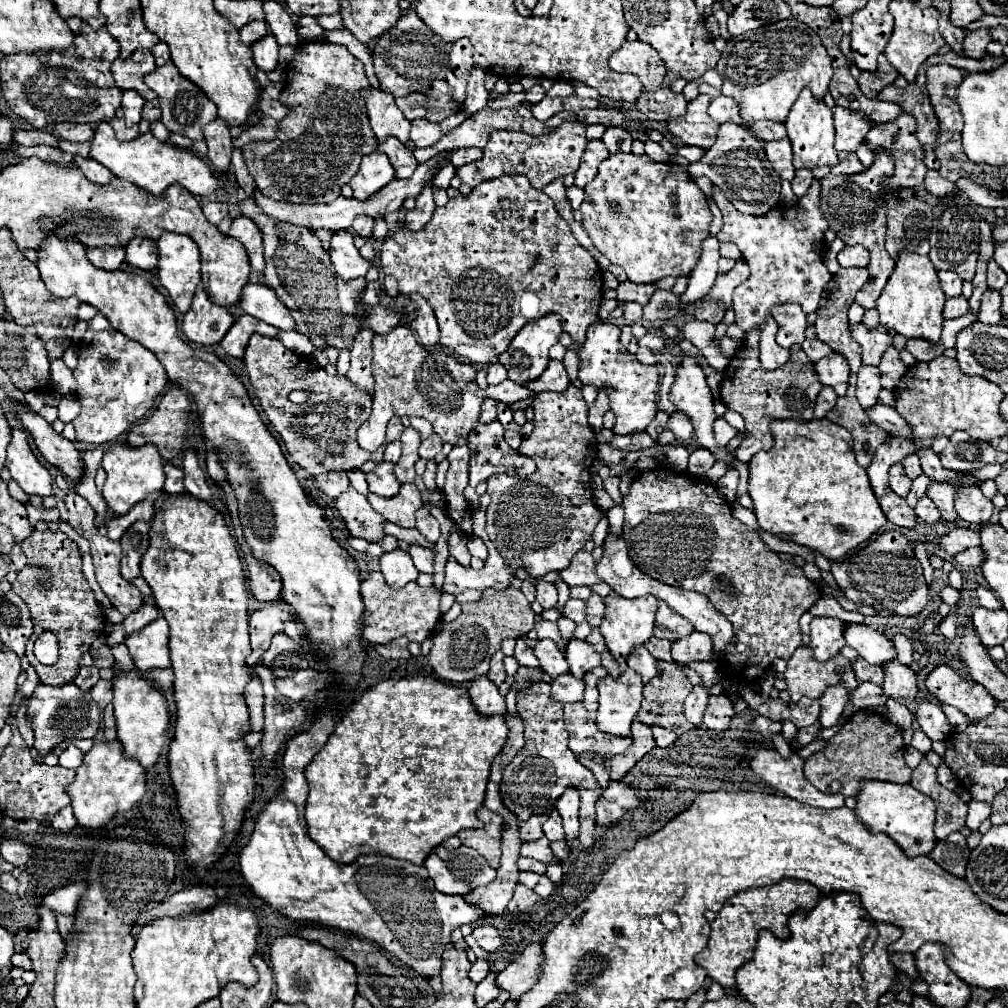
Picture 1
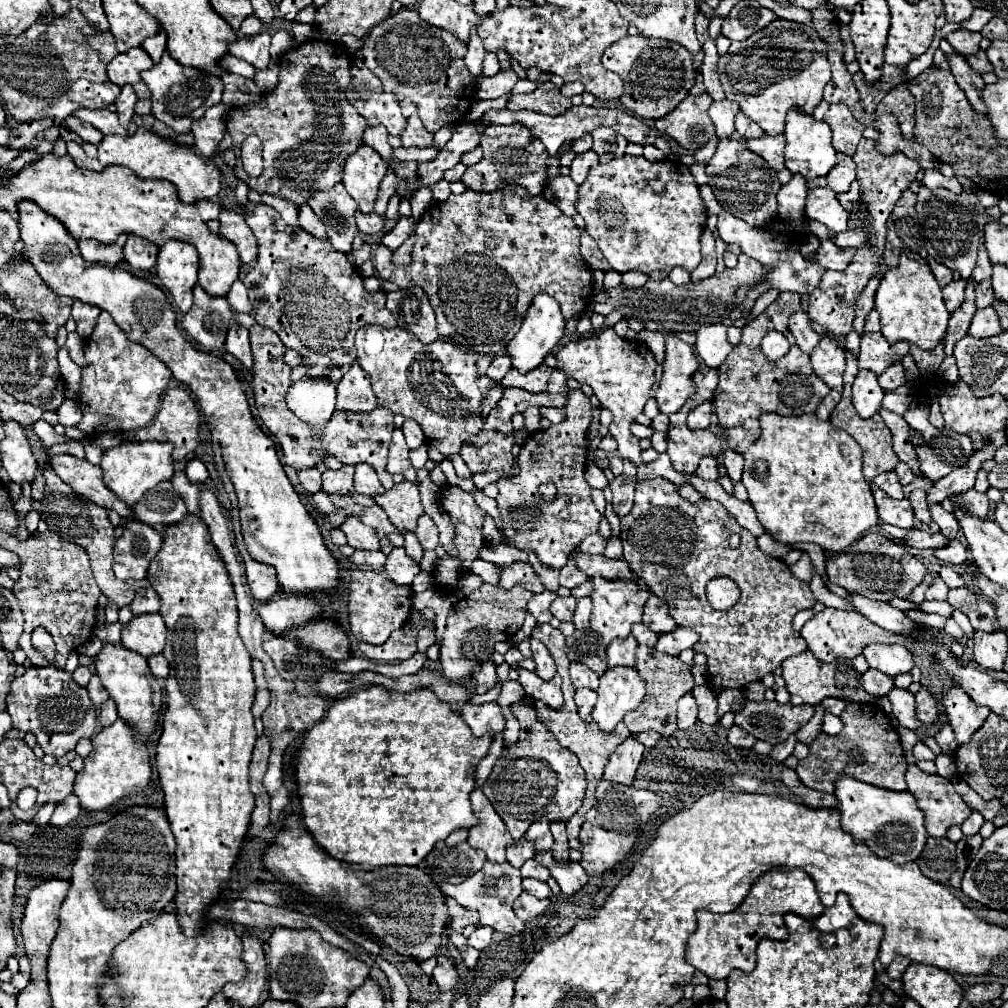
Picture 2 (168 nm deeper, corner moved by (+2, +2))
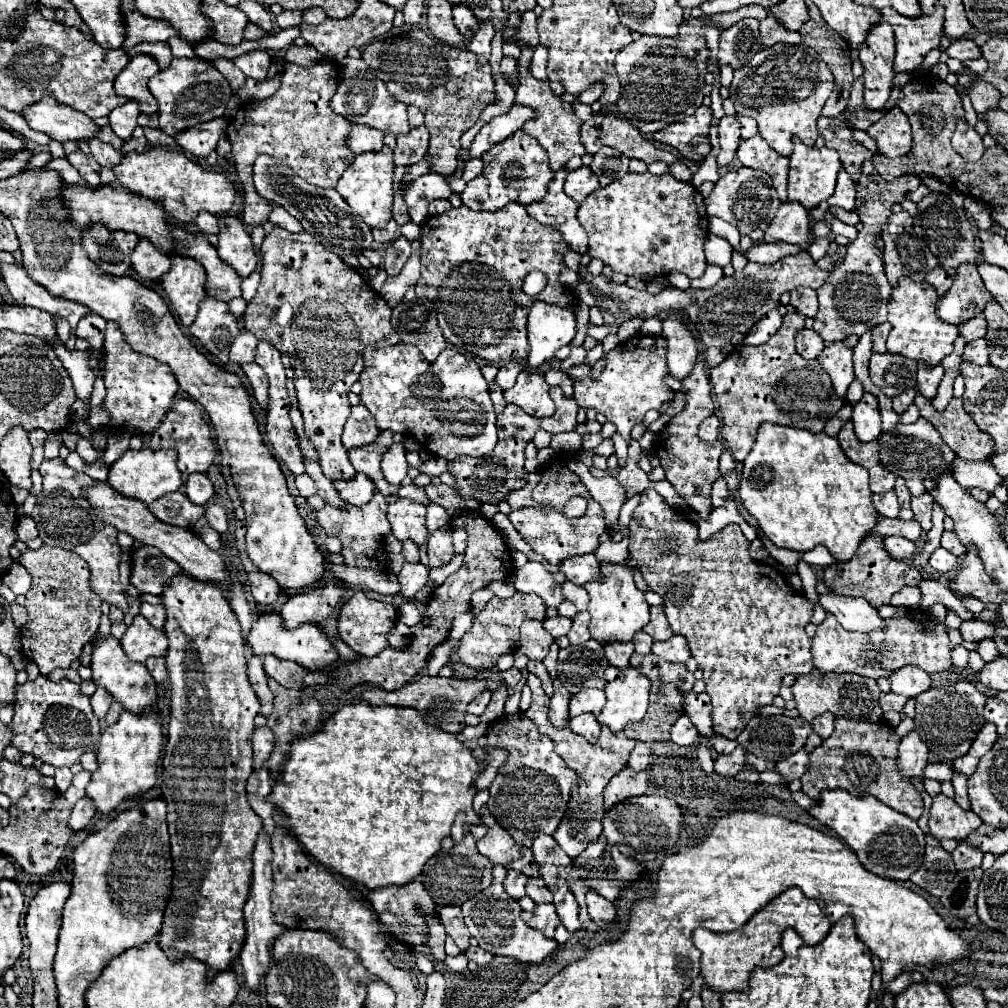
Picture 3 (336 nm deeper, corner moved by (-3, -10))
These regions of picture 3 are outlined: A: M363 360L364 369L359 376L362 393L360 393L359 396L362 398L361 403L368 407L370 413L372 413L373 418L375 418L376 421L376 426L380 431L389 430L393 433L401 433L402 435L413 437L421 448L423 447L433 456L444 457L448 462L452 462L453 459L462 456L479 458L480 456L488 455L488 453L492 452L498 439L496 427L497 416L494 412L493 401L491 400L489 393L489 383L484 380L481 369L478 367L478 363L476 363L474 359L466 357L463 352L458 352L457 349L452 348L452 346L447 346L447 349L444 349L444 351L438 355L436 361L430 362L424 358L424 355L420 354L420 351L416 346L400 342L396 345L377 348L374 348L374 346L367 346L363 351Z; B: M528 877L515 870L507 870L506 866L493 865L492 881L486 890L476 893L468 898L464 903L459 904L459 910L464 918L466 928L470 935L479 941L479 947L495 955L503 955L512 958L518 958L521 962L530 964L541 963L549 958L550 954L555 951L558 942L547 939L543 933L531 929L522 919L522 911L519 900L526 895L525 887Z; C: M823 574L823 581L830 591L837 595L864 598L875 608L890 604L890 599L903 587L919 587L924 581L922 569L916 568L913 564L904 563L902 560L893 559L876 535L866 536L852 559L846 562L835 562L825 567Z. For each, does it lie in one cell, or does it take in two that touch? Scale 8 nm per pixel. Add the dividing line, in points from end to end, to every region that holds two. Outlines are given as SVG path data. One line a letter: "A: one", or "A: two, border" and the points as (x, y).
A: one
B: two, border (509, 870), (503, 883), (504, 889), (512, 897), (519, 899)
C: one

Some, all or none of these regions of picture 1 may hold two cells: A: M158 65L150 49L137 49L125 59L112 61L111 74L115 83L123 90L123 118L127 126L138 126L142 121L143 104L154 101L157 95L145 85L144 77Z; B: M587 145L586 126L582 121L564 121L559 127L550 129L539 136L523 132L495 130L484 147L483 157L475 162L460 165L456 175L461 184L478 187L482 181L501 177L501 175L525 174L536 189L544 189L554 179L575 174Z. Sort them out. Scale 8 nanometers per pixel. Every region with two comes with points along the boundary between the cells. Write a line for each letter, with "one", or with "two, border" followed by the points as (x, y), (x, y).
A: two, border (123, 91), (133, 89), (146, 101)
B: one

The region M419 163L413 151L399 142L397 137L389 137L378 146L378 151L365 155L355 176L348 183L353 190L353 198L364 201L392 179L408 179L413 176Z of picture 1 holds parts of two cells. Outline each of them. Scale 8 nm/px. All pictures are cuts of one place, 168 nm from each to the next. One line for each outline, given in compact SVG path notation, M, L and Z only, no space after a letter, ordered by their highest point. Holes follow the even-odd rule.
M397 137L387 138L385 142L378 146L378 150L389 157L398 179L408 179L413 176L415 169L419 165L417 159L413 156L413 151L407 149L404 143L399 142Z
M378 150L363 157L359 170L348 184L353 190L353 198L364 201L392 179L396 179L396 172L391 160Z

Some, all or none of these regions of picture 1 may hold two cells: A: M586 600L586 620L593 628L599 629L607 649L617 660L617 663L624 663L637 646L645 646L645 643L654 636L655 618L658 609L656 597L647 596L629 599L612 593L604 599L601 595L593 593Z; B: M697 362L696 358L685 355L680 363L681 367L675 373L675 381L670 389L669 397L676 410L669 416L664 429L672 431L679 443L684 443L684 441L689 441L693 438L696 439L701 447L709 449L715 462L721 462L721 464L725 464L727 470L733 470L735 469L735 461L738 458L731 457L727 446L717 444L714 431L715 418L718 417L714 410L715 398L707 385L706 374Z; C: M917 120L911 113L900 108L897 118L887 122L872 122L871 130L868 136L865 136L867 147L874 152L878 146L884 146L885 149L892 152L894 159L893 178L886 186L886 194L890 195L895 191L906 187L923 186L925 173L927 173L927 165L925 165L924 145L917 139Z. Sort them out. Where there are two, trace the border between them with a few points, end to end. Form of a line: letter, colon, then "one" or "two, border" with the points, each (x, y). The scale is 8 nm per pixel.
A: two, border (603, 598), (605, 610), (598, 628)
B: two, border (676, 410), (680, 410), (688, 418), (694, 437)
C: one

